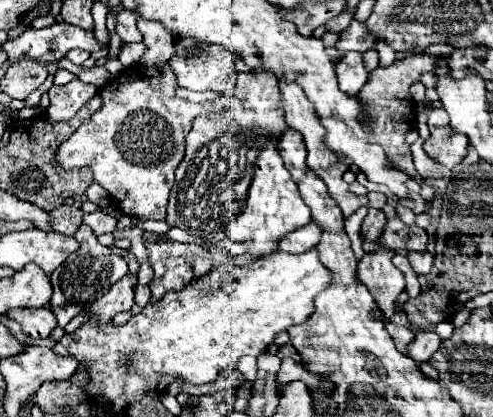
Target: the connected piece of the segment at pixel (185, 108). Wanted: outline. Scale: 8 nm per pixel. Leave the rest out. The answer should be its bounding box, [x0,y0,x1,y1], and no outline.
[56,63,207,219]

